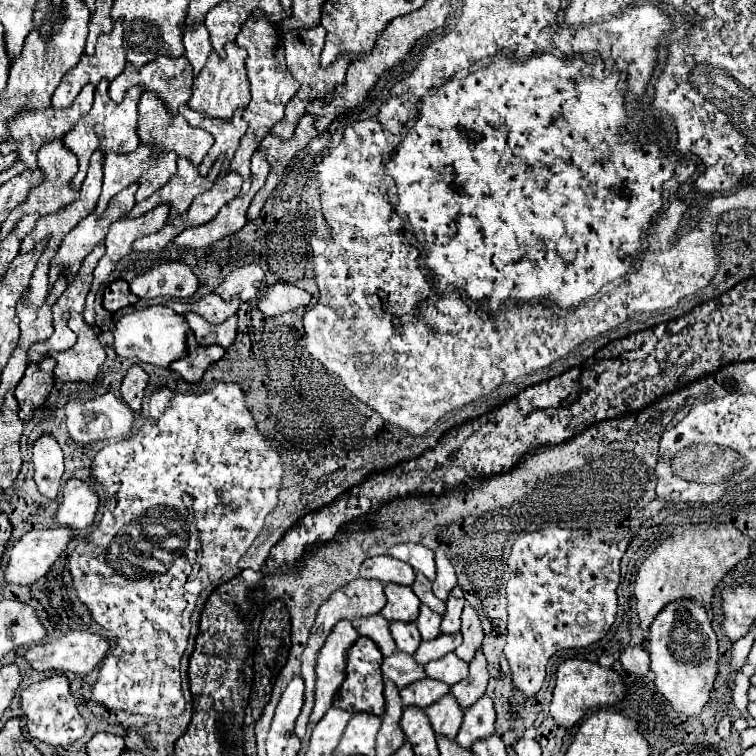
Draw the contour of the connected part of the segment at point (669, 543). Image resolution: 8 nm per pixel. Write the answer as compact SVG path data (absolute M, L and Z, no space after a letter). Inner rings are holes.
M700 524L700 526L678 526L676 534L664 540L650 558L640 564L634 594L640 628L648 634L648 628L656 614L674 600L696 600L706 610L714 604L714 590L718 582L734 568L740 560L750 554L750 540L732 524Z

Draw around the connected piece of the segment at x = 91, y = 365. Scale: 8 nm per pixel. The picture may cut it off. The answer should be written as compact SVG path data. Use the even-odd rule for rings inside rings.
M72 312L68 318L68 328L78 336L78 342L64 350L64 352L52 352L50 356L56 358L54 374L56 378L68 382L68 380L82 380L82 382L94 382L106 352L96 340L96 334L92 328L84 322L82 314Z

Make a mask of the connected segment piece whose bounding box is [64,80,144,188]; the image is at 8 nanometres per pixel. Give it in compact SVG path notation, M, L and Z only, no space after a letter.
M104 80L96 86L96 94L94 94L94 106L88 114L84 114L64 136L64 144L78 156L78 164L80 170L74 176L72 184L76 188L80 188L80 184L86 178L86 170L88 170L88 162L94 150L100 150L102 154L108 152L118 152L118 154L130 154L132 150L138 148L140 138L136 134L136 126L138 126L138 100L142 96L144 90L140 90L140 86L132 86L132 90L128 90L128 94L124 96L122 102L112 102L112 98L108 96L108 86L110 82Z

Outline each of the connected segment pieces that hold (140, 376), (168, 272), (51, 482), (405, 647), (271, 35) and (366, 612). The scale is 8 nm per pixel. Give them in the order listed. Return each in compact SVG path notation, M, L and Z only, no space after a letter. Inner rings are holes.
M134 364L122 378L122 386L120 386L120 394L124 398L124 402L130 406L133 411L142 409L142 396L144 396L144 388L147 387L149 376L138 366Z
M158 262L130 282L130 290L138 298L190 298L198 290L198 278L184 262Z
M40 436L34 442L32 462L34 462L34 482L40 494L56 498L60 490L60 478L64 474L64 458L58 442L52 436Z
M392 622L390 632L392 632L392 638L396 640L398 650L404 654L414 654L422 642L414 622Z
M248 16L248 22L244 22L241 31L236 36L236 44L244 50L248 50L248 58L246 58L246 70L248 70L248 78L252 84L252 100L248 104L248 108L244 110L244 120L248 122L248 130L234 154L234 158L230 160L230 168L240 172L240 176L244 178L242 184L242 194L248 192L250 188L250 158L252 154L258 150L262 138L266 136L266 132L270 132L270 128L274 124L278 124L284 116L284 106L292 100L292 96L298 92L300 82L296 82L286 68L286 58L284 58L284 44L282 44L282 34L278 30L278 26L274 26L272 22L268 22L268 16Z
M356 578L352 580L350 584L346 584L344 588L336 590L318 610L318 616L316 616L316 622L314 622L314 628L310 632L310 640L308 640L308 646L302 654L302 680L306 684L306 692L304 692L304 706L302 706L302 712L300 716L296 718L296 736L298 738L304 738L306 734L306 724L308 724L308 716L312 712L312 706L314 706L314 680L316 680L316 656L320 652L320 648L324 646L328 634L332 632L332 628L336 626L338 620L354 620L354 618L360 618L360 616L372 616L372 614L378 614L386 604L386 596L384 596L384 584L380 584L378 580L366 580L366 578Z

